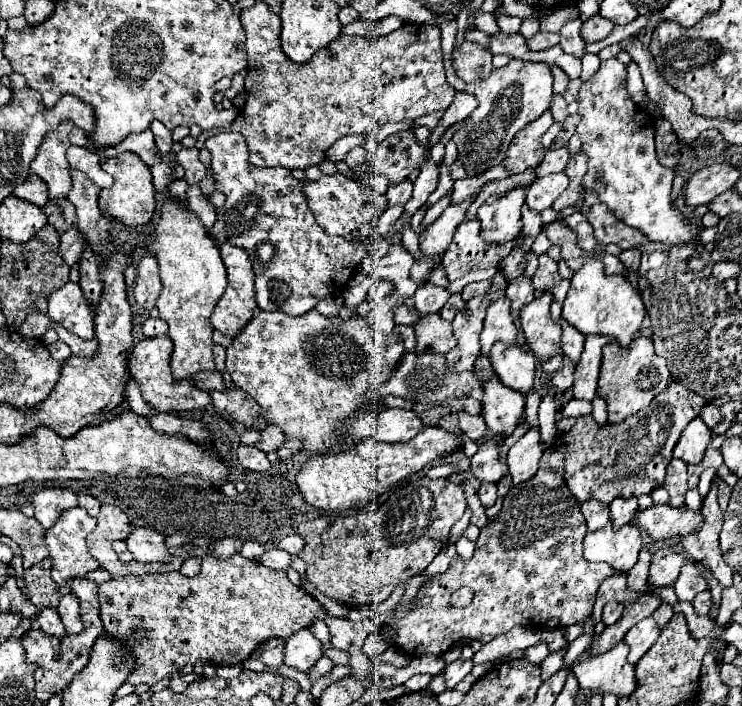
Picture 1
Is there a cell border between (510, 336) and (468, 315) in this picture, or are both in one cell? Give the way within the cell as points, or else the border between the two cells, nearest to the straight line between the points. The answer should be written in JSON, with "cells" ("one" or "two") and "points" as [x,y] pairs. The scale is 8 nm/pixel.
{"cells":"two","points":[[481,355],[480,335],[483,331],[485,316],[488,307],[495,300],[497,300],[497,298],[505,296]]}

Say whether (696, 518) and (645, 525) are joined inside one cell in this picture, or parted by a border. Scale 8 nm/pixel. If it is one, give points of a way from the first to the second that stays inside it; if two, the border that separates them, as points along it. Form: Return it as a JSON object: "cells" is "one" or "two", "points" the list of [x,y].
{"cells":"one","points":[[650,526]]}

